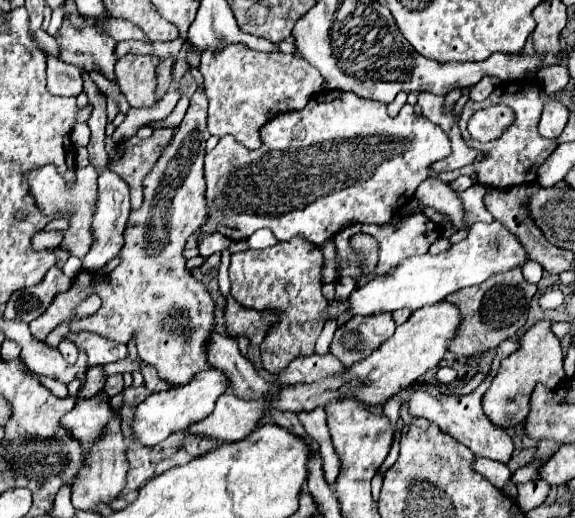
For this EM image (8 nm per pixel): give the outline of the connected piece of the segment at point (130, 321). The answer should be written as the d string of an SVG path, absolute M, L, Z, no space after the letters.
M196 92L190 100L190 108L182 120L182 124L176 128L172 142L162 152L150 174L144 176L144 202L138 210L132 210L128 216L128 224L124 230L124 248L120 250L120 264L100 282L90 272L80 272L68 292L62 292L54 298L50 308L30 322L30 332L36 340L44 340L50 330L54 330L60 322L68 320L74 306L78 306L92 290L98 292L102 298L102 308L84 318L84 320L72 320L72 330L82 332L98 332L104 338L110 338L114 342L128 344L132 338L138 340L138 356L152 364L158 370L158 376L168 380L172 386L186 384L194 372L202 372L206 368L212 368L206 356L206 340L210 340L214 332L214 300L208 292L208 288L190 274L186 268L184 258L184 244L188 236L200 228L206 220L206 200L204 200L204 154L206 154L206 140L210 138L210 132L206 128L206 110L208 100L204 92Z

